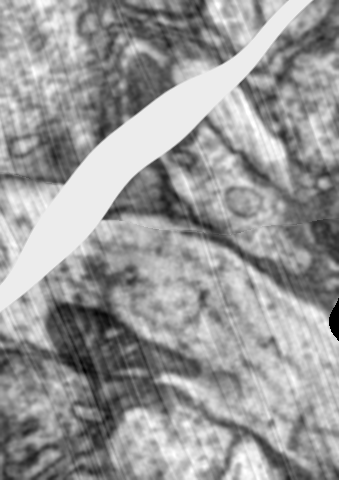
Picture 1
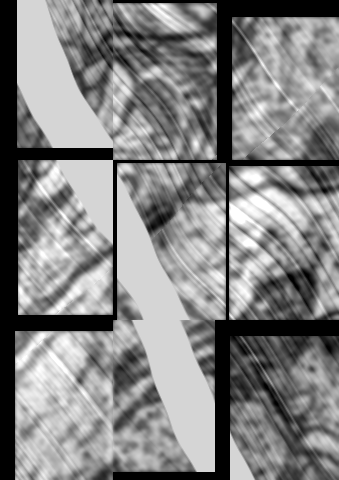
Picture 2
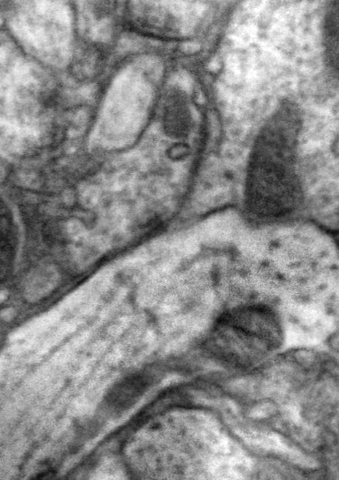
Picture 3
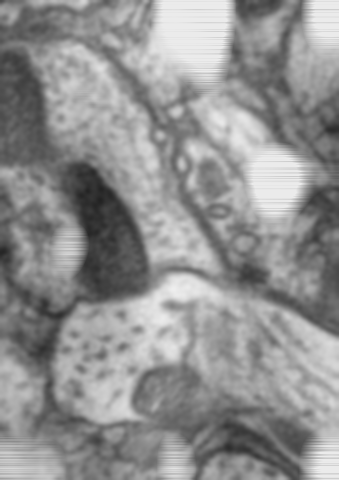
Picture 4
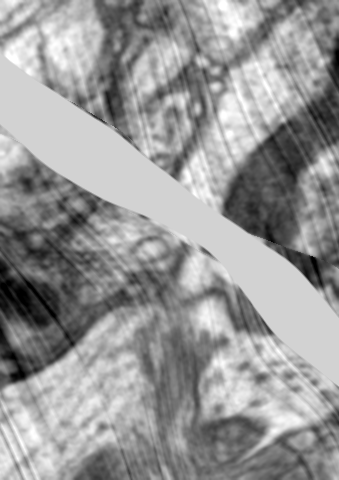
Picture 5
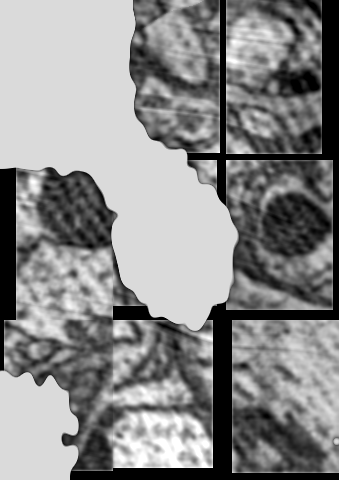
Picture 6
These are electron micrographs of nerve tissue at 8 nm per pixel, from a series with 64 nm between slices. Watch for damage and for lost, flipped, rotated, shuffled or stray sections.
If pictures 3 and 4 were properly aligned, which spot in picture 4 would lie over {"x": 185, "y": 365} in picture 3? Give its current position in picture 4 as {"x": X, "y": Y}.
{"x": 226, "y": 408}

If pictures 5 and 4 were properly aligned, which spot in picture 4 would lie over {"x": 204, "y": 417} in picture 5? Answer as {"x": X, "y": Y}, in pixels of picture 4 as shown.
{"x": 173, "y": 364}

